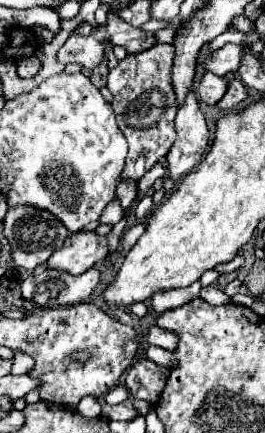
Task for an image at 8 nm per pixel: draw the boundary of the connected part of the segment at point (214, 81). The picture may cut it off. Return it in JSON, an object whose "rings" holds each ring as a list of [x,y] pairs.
{"rings":[[[206,72],[198,84],[198,98],[208,104],[208,106],[214,106],[226,92],[226,80],[212,74],[212,72]]]}

